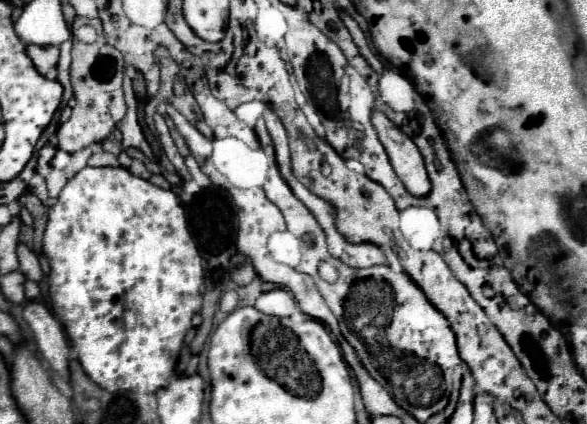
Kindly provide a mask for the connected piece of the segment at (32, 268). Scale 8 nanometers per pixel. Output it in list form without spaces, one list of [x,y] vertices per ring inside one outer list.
[[[19,244],[19,248],[17,248],[17,256],[19,256],[21,272],[25,272],[27,280],[41,282],[41,280],[43,280],[43,270],[41,270],[39,258],[37,258],[25,244]]]

